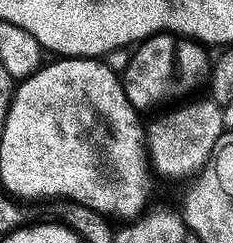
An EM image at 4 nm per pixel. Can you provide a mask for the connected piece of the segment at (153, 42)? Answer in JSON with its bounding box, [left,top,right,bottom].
[121,34,209,112]

